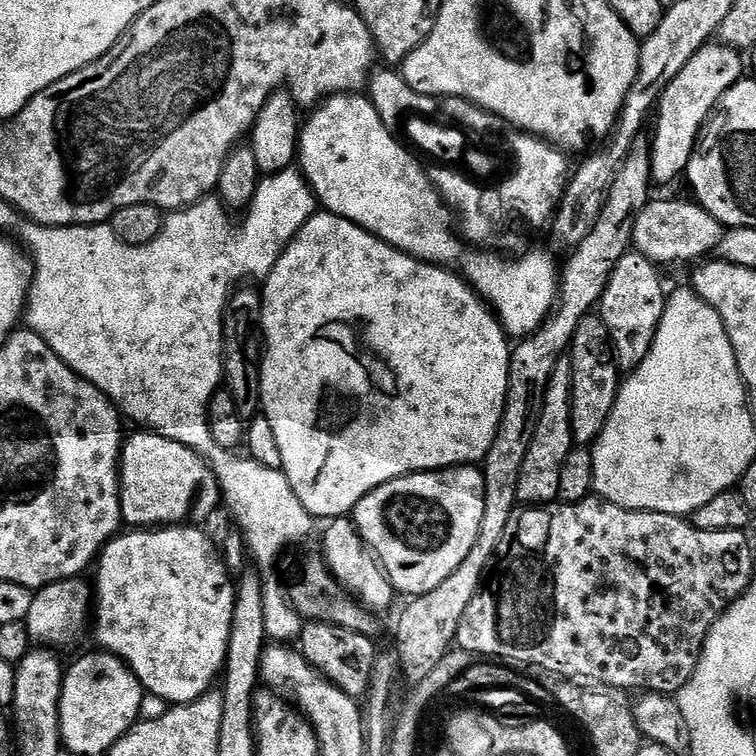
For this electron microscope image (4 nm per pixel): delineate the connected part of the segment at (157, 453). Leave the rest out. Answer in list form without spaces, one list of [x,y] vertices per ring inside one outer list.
[[[136,430],[132,437],[123,441],[120,449],[120,515],[123,523],[140,530],[152,530],[157,526],[180,526],[191,514],[196,522],[204,522],[208,515],[222,504],[220,484],[208,467],[207,460],[192,448],[182,446],[156,432]]]

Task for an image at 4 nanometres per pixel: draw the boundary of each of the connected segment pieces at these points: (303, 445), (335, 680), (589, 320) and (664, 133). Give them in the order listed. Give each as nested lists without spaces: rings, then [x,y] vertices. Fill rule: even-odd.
[[[320,210],[304,223],[302,230],[298,230],[298,234],[286,246],[286,250],[280,253],[274,270],[270,270],[270,274],[263,281],[262,299],[260,301],[260,327],[262,329],[262,344],[264,347],[260,361],[260,407],[262,414],[267,418],[270,422],[270,427],[274,430],[274,438],[278,442],[278,449],[281,454],[281,466],[284,477],[290,482],[294,494],[298,494],[298,502],[302,502],[302,506],[314,518],[320,518],[320,516],[324,516],[323,518],[347,517],[349,513],[356,509],[358,502],[362,502],[362,498],[366,498],[366,494],[370,494],[378,486],[382,486],[386,482],[397,480],[399,476],[409,476],[412,472],[439,472],[441,468],[479,465],[486,458],[490,446],[494,446],[494,438],[498,434],[498,426],[502,422],[502,414],[506,406],[512,348],[504,327],[500,325],[500,321],[496,318],[496,313],[492,311],[485,301],[476,295],[476,289],[467,280],[457,275],[455,271],[441,268],[438,264],[427,264],[421,260],[415,260],[412,256],[407,256],[405,252],[400,252],[394,246],[382,242],[364,228],[359,228],[354,222],[350,222],[341,216],[336,216],[333,212]]]
[[[310,620],[300,632],[298,651],[306,658],[306,662],[318,669],[334,687],[350,697],[360,698],[367,693],[372,683],[372,671],[376,668],[378,659],[372,642],[372,636],[364,636],[361,632],[337,624]]]
[[[589,314],[578,322],[578,330],[572,339],[572,438],[577,445],[591,446],[602,434],[614,402],[620,393],[622,373],[616,366],[616,356],[612,352],[610,334],[606,322],[599,314]]]
[[[709,42],[694,54],[694,58],[690,58],[690,62],[686,62],[686,66],[682,66],[678,78],[666,86],[654,116],[656,137],[650,143],[652,178],[657,185],[668,184],[679,176],[681,179],[687,173],[692,151],[698,146],[702,125],[711,116],[722,94],[726,94],[726,90],[745,75],[740,56],[741,53],[735,49]]]

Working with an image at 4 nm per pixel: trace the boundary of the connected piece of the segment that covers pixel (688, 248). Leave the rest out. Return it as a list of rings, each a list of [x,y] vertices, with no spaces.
[[[649,199],[648,205],[638,214],[634,226],[632,243],[635,251],[650,258],[657,266],[684,264],[687,260],[700,262],[711,257],[722,242],[725,225],[720,224],[718,218],[714,218],[703,206],[688,200]]]

